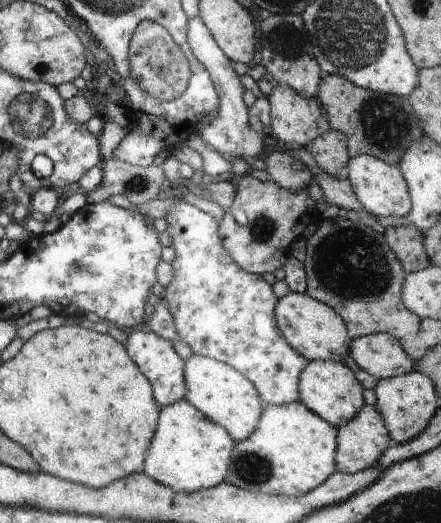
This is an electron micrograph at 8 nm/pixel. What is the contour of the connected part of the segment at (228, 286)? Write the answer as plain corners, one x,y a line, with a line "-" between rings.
181,200
174,203
166,220
176,259
171,264
175,270
174,278
165,289
164,299
173,315
179,339
189,345
194,354
234,367
250,380
265,405
299,401
298,379
308,361
286,343
278,329
274,315
278,298
274,295
272,285
262,275
248,273
230,259
218,235
219,222
210,214

